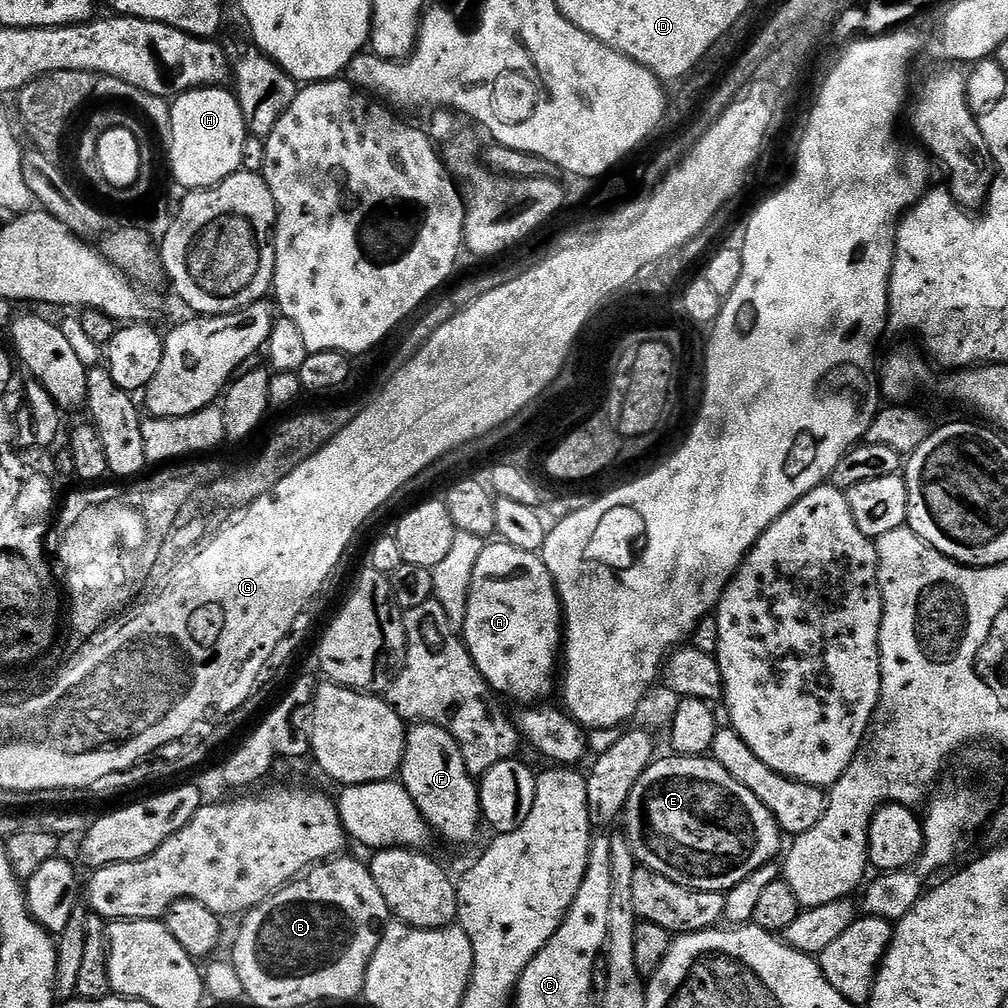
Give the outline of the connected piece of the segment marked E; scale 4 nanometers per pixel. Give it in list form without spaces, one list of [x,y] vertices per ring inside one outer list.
[[[668,754],[665,760],[660,759],[653,759],[645,767],[622,813],[622,834],[628,840],[637,865],[695,892],[727,893],[781,855],[782,833],[770,810],[766,810],[766,806],[762,806],[762,802],[758,802],[758,798],[754,798],[754,794],[750,794],[750,790],[746,790],[746,786],[735,780],[718,761],[707,755]]]

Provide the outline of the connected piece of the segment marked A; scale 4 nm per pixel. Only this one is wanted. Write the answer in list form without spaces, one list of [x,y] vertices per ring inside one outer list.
[[[503,542],[491,543],[485,543],[482,554],[478,554],[478,566],[474,566],[462,639],[476,669],[483,674],[485,685],[493,693],[501,692],[512,700],[521,700],[521,705],[532,706],[543,701],[540,699],[554,688],[552,671],[555,668],[557,671],[558,657],[562,652],[562,605],[556,595],[556,583],[544,565],[543,555],[518,550],[518,546]]]

